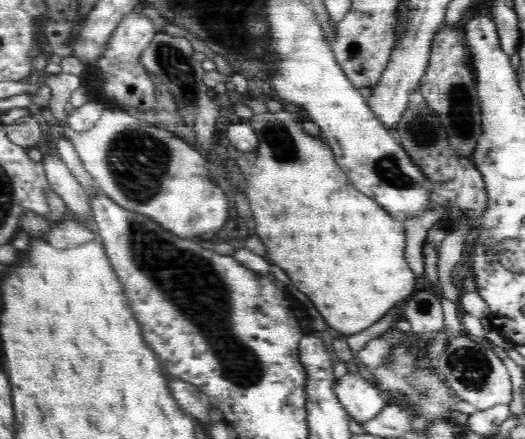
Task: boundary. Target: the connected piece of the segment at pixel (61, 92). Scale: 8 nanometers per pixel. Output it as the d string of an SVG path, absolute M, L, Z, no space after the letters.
M60 73L60 75L48 74L45 85L50 88L51 98L48 106L57 123L67 125L66 105L72 95L78 93L80 78L78 76Z

